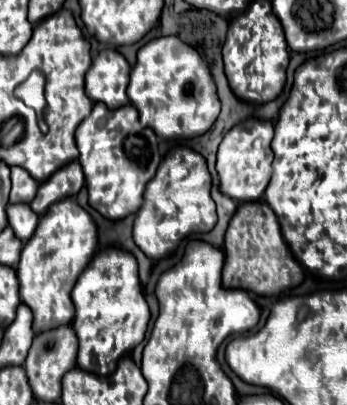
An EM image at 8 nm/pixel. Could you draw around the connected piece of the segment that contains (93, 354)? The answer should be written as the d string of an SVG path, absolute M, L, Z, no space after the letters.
M123 249L99 251L77 279L71 299L75 303L73 329L79 339L77 367L105 377L115 371L119 357L133 351L147 333L149 307L137 277L135 257Z

